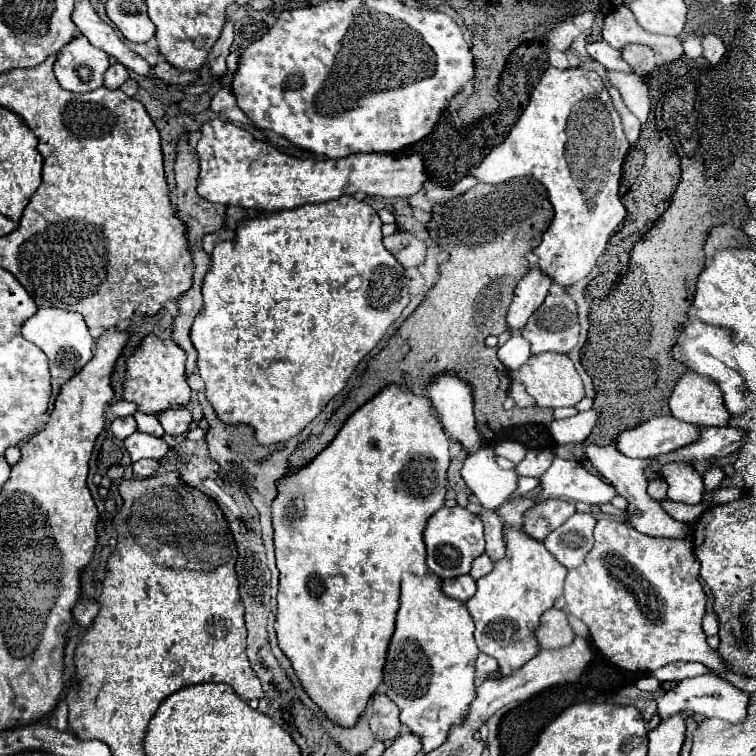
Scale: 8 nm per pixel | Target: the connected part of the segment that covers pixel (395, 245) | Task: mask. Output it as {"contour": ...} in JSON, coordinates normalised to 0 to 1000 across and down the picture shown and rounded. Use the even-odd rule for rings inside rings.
{"contour":[[[522,307],[512,315],[507,315],[507,325],[525,341],[525,347],[533,354],[554,352],[562,341],[562,333],[565,333],[562,320],[554,317],[544,307]]]}

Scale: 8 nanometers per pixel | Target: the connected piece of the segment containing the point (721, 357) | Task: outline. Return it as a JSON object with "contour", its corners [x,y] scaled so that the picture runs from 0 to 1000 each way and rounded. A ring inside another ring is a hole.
{"contour":[[[919,423],[914,429],[914,434],[909,434],[909,450],[901,455],[906,476],[914,487],[919,487],[922,492],[938,497],[940,503],[946,503],[956,519],[956,529],[962,542],[970,550],[978,550],[983,545],[988,545],[988,540],[993,537],[993,516],[988,513],[988,508],[980,500],[980,492],[975,487],[975,479],[970,474],[970,452],[967,452],[967,439],[956,437],[956,434],[943,434],[938,429],[927,429],[925,423]]]}

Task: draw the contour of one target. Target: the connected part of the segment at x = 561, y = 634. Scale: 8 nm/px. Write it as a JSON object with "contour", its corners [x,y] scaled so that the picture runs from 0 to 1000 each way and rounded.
{"contour":[[[729,804],[716,815],[713,833],[708,836],[716,857],[742,857],[753,854],[761,844],[753,823],[750,823],[750,810]]]}

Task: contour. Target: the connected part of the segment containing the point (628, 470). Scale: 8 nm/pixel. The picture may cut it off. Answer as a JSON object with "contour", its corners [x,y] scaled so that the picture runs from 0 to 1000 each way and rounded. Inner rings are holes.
{"contour":[[[747,587],[747,590],[737,590],[734,601],[739,606],[750,606],[750,608],[766,608],[766,606],[779,606],[782,614],[790,619],[790,624],[795,630],[800,630],[813,646],[816,651],[829,659],[829,690],[843,701],[851,704],[856,709],[864,712],[888,712],[888,714],[914,714],[914,704],[911,704],[911,693],[909,690],[896,690],[893,685],[888,685],[869,661],[864,661],[856,653],[856,632],[853,632],[853,619],[858,614],[858,608],[851,606],[832,606],[827,601],[821,601],[816,595],[816,590],[774,590],[774,587]]]}

